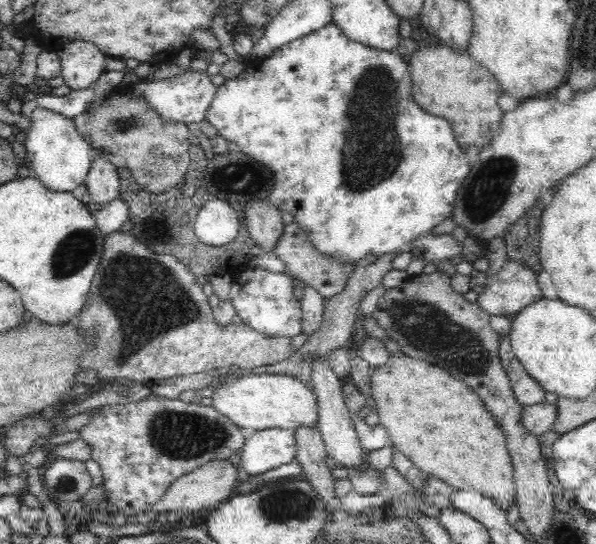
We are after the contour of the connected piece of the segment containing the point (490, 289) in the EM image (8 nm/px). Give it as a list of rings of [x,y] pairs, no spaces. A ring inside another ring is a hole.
[[[507,260],[504,267],[497,274],[486,280],[484,290],[479,294],[476,305],[490,316],[518,314],[525,306],[541,298],[536,277],[532,269]]]

